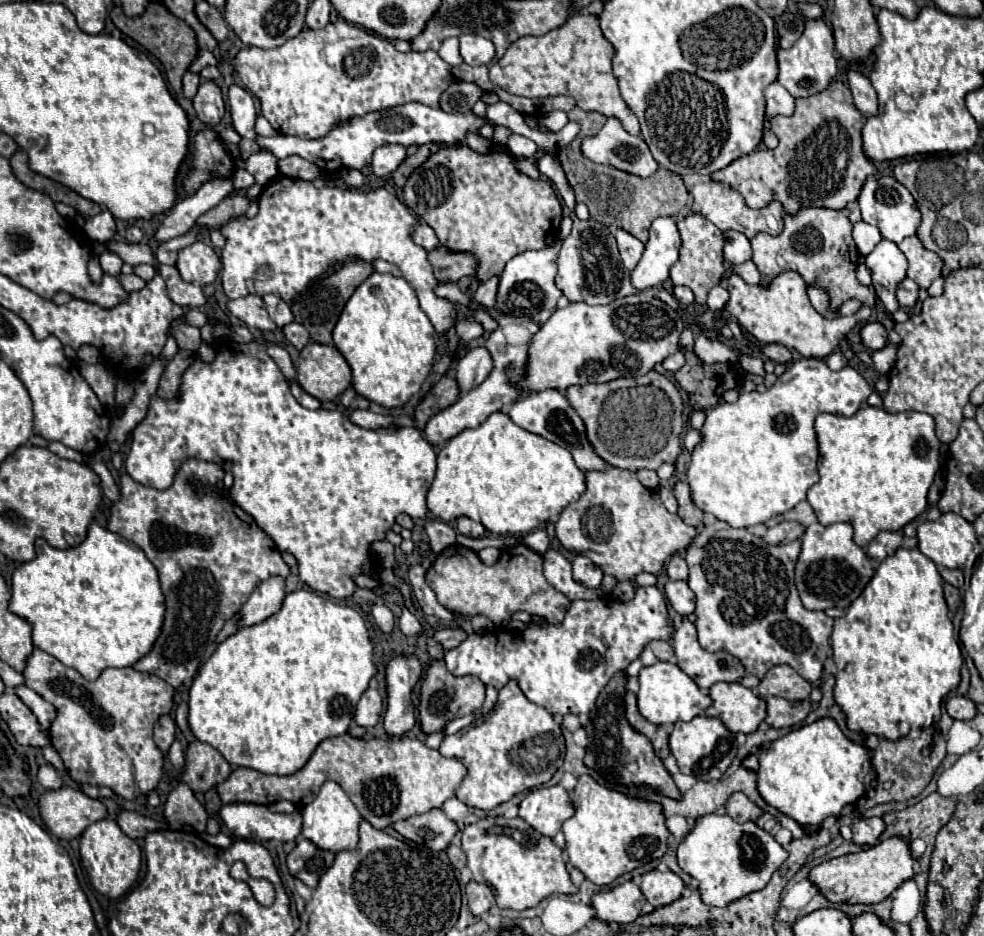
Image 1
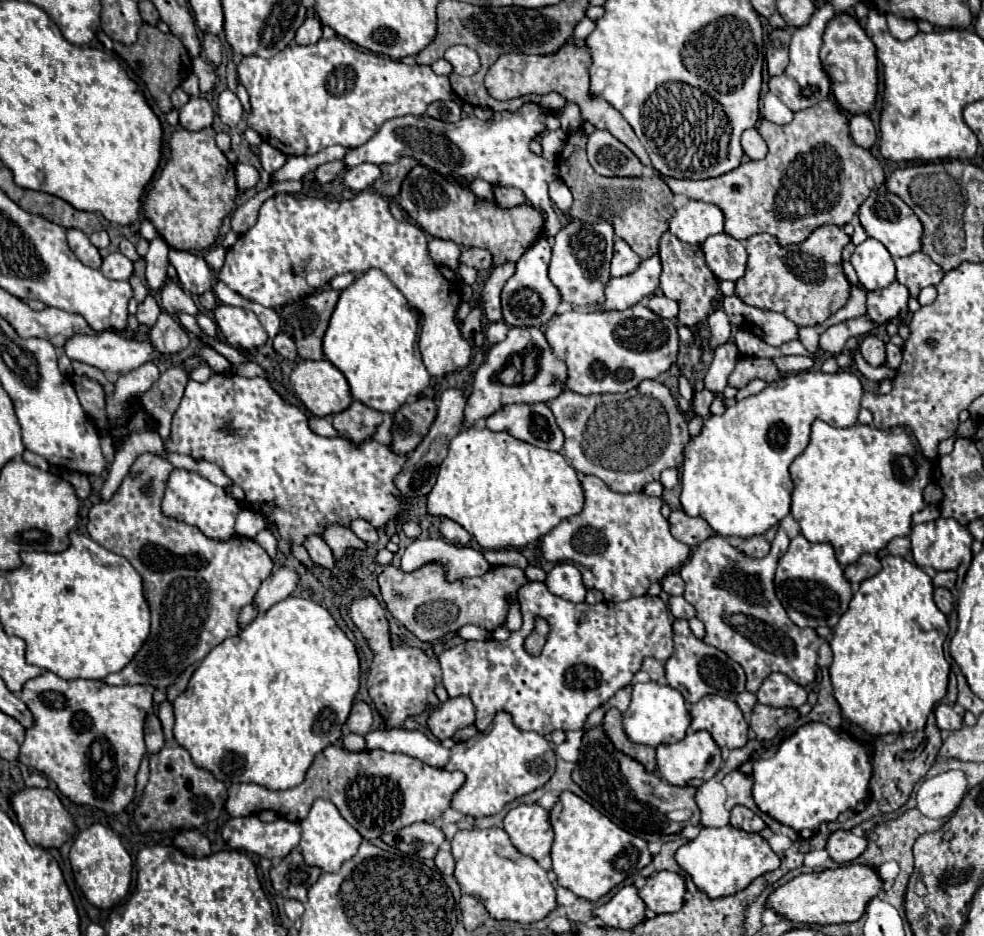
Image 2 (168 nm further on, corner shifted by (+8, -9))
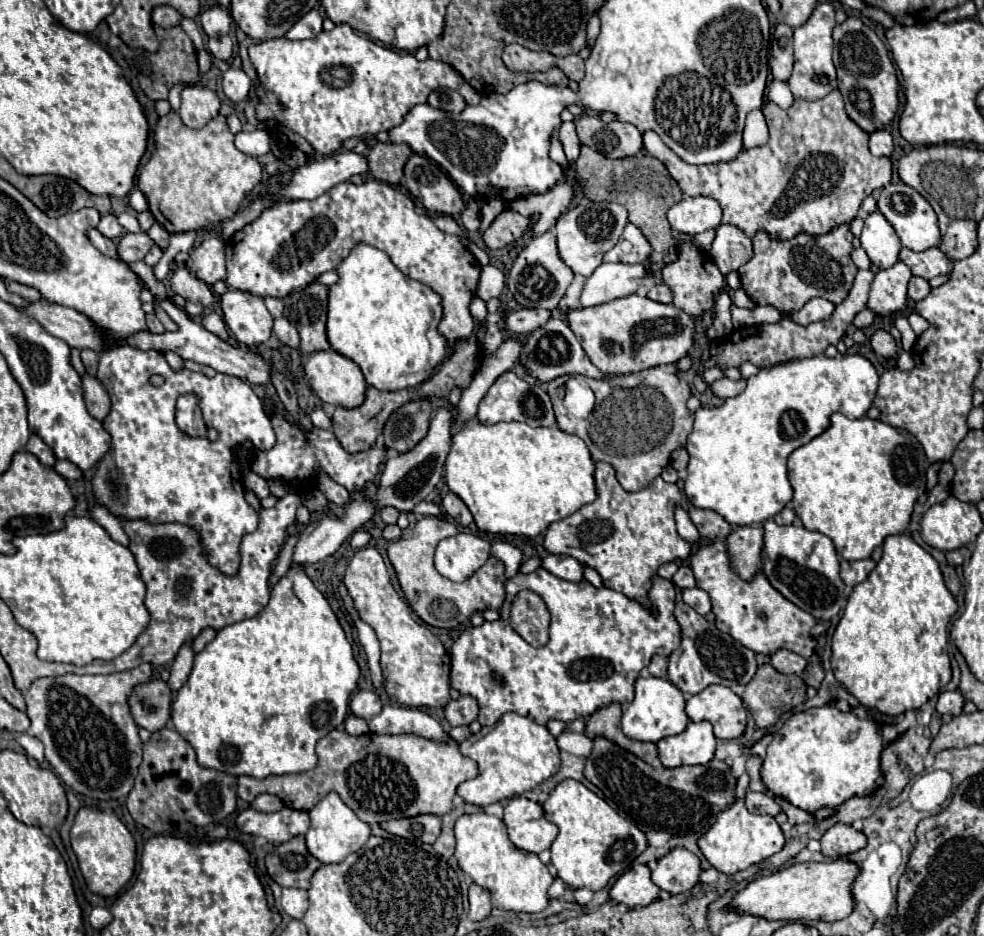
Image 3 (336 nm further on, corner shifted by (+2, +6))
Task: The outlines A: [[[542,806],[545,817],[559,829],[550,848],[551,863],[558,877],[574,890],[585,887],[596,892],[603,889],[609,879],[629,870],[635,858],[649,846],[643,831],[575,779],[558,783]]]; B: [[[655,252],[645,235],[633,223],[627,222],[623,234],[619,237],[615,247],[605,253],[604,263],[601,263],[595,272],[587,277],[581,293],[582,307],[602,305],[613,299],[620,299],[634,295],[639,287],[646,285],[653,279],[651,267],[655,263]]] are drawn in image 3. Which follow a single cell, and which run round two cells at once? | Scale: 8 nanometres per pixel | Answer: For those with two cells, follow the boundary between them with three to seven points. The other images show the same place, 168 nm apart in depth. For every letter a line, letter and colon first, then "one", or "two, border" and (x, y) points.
A: one
B: two, border (654, 255), (652, 254), (645, 260), (632, 264), (618, 261), (604, 262)

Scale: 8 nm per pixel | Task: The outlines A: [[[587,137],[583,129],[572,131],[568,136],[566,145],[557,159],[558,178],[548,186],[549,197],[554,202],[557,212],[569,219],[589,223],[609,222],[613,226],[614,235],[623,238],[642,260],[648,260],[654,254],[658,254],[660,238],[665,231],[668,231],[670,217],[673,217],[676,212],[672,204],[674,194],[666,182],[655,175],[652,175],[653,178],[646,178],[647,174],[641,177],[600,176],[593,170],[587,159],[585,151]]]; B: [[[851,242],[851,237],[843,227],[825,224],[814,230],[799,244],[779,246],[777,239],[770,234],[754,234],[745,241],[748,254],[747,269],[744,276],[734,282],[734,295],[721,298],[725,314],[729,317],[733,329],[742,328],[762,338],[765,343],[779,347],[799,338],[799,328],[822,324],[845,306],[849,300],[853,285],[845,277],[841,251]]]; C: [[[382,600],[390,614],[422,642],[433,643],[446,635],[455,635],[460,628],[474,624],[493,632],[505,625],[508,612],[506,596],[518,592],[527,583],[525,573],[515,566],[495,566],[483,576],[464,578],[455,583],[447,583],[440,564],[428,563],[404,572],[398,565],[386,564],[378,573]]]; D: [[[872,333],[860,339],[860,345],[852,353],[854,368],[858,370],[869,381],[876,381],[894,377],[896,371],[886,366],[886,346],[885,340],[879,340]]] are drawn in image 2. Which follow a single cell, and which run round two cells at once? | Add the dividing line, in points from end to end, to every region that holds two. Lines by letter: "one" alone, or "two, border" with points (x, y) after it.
A: two, border (559, 176), (570, 191), (572, 198), (572, 203), (565, 214)
B: two, border (734, 295), (750, 306), (779, 311), (788, 317), (798, 328)
C: one
D: two, border (858, 348), (862, 357), (869, 364), (875, 366), (885, 365)

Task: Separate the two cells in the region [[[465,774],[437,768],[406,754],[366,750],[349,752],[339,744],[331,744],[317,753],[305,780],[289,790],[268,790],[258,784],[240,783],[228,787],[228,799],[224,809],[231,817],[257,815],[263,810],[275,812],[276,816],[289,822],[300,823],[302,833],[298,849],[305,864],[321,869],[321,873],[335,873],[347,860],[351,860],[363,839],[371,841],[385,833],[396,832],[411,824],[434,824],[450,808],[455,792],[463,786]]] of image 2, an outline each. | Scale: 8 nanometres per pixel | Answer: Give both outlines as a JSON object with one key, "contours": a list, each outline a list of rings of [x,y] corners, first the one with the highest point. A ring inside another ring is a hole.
{"contours":[[[[339,743],[315,755],[304,782],[295,788],[268,790],[258,784],[230,785],[224,809],[231,817],[257,815],[268,809],[289,822],[301,823],[309,815],[313,802],[322,798],[333,802],[362,838],[371,841],[411,824],[434,824],[450,808],[451,799],[465,779],[463,772],[429,766],[406,754],[384,750],[349,752]]],[[[319,798],[311,805],[309,815],[300,823],[302,833],[298,849],[300,849],[305,864],[321,869],[321,873],[335,873],[347,860],[351,860],[359,848],[363,838],[341,814],[337,806]]]]}

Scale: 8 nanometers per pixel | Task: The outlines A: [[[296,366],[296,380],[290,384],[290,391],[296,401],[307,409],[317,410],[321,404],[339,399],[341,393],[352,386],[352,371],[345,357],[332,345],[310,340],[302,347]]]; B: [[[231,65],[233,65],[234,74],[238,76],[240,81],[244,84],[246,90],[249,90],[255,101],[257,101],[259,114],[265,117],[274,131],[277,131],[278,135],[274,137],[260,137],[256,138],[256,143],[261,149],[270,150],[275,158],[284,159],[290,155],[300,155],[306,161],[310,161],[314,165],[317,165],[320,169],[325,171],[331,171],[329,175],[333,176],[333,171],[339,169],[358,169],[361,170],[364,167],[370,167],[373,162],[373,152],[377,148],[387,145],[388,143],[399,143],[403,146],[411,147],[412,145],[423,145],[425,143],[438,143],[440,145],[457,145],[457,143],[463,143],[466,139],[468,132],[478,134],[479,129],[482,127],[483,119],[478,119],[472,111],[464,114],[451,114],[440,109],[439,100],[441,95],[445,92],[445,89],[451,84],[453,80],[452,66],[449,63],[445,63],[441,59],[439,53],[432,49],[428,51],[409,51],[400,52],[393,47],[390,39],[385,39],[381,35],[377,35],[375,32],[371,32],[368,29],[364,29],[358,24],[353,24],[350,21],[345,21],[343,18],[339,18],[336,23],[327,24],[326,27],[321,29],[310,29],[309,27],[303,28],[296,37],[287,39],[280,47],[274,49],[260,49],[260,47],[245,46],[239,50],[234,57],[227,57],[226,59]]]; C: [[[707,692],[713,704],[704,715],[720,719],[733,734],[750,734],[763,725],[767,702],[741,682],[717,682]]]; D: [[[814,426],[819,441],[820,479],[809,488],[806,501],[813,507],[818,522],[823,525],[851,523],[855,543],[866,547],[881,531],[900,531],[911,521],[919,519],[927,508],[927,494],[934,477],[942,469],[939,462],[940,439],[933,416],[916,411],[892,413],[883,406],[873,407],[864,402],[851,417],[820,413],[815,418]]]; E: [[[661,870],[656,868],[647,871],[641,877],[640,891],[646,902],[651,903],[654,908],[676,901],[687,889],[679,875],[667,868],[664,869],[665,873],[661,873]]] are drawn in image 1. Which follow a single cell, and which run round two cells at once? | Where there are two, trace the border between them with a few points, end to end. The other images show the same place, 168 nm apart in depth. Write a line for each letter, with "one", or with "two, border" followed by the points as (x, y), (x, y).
A: two, border (296, 380), (304, 390), (321, 403)
B: two, border (439, 107), (409, 101), (337, 121), (317, 138), (303, 138), (280, 132), (278, 134)
C: one
D: one
E: one

